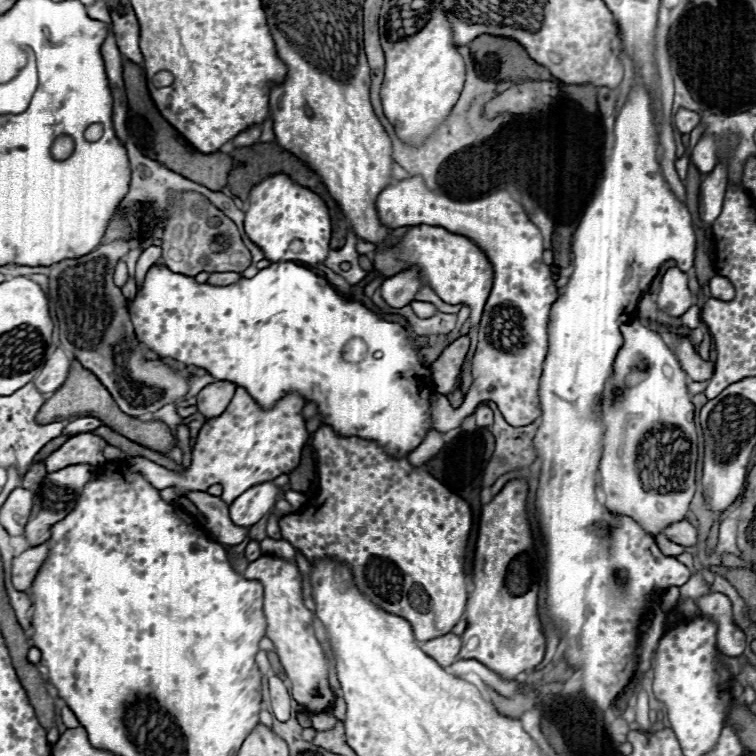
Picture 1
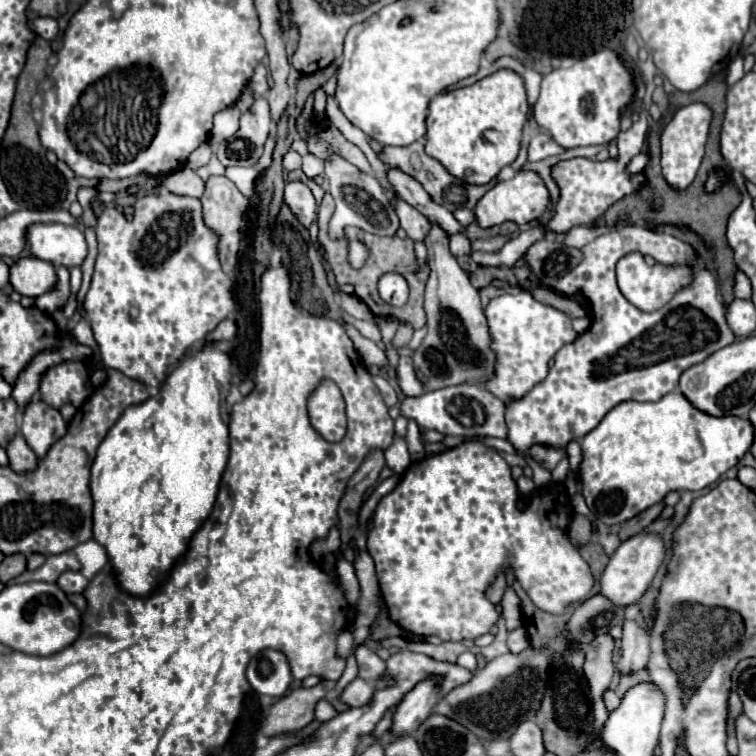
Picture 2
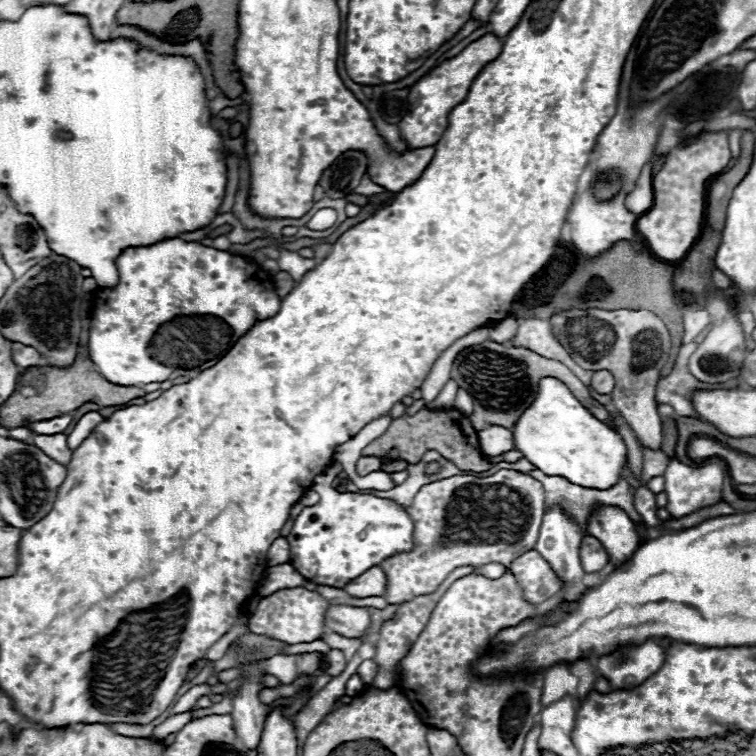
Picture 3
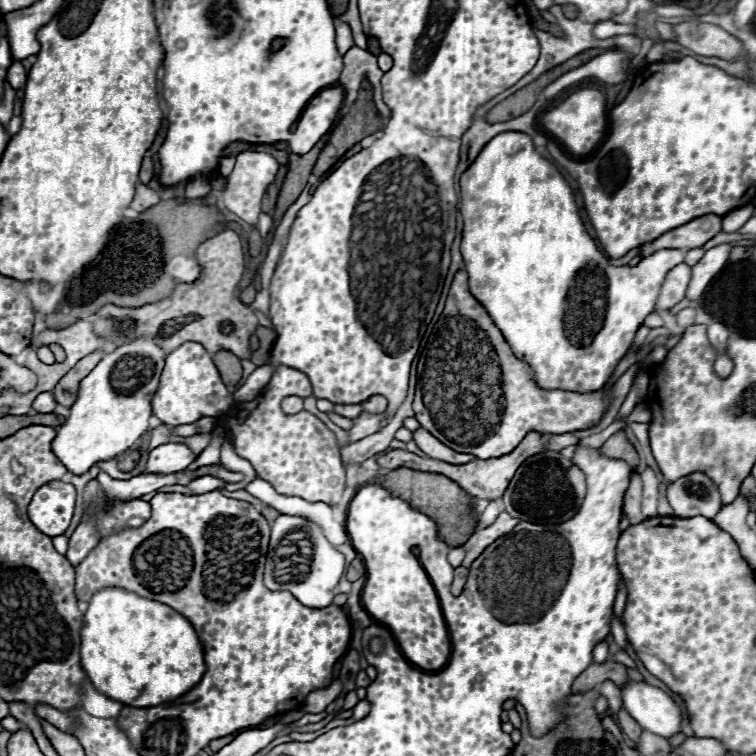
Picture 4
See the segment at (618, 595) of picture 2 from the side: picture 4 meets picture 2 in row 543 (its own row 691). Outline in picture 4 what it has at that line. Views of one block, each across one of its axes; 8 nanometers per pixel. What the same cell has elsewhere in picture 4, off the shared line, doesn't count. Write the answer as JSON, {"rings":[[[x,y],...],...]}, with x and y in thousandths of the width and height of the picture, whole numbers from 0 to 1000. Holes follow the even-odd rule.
{"rings":[[[833,902],[823,910],[825,939],[857,968],[886,976],[899,968],[899,934],[862,905]]]}

